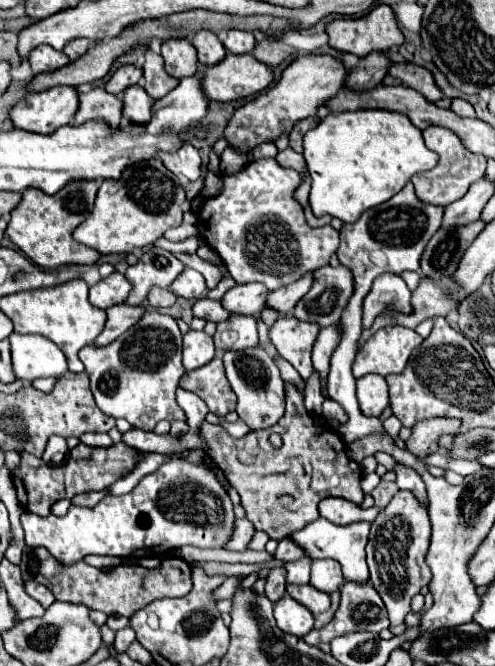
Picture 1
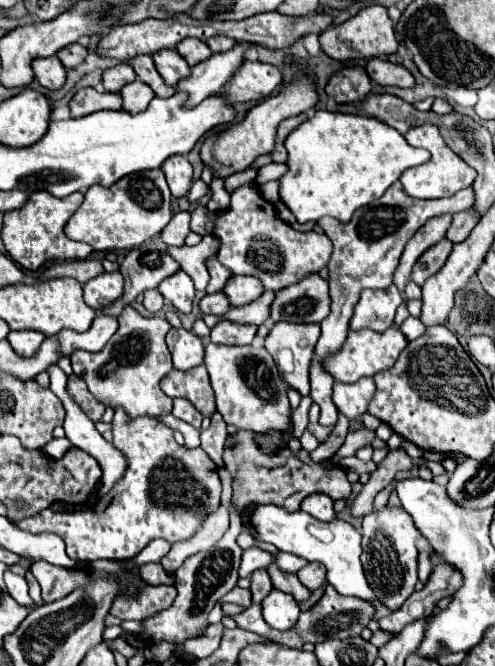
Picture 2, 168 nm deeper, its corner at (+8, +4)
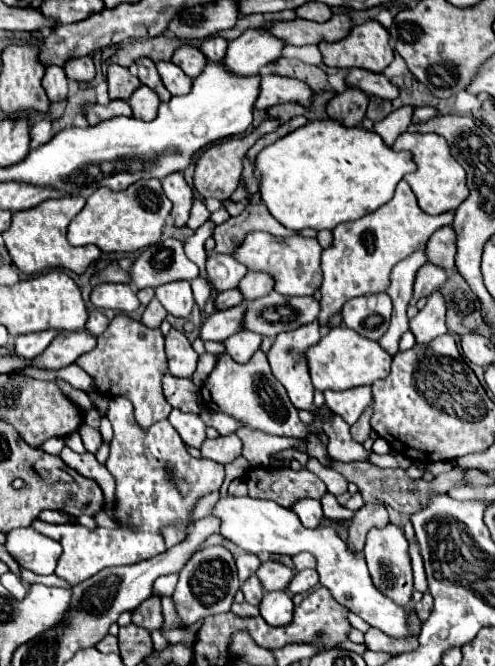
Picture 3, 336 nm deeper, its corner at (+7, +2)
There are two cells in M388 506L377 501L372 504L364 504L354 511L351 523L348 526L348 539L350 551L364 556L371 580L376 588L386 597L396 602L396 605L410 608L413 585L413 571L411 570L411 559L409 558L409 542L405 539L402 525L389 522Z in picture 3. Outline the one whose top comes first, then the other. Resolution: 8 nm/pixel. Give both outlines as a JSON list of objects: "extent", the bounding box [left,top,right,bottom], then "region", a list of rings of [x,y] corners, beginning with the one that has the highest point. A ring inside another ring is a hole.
[{"extent":[346,501,389,556],"region":[[[382,501],[372,504],[364,502],[357,511],[354,511],[348,526],[348,539],[346,539],[350,551],[354,551],[359,556],[364,554],[367,532],[371,528],[382,528],[389,523],[387,508],[388,506],[382,504]]]},{"extent":[363,522,414,608],"region":[[[389,522],[382,528],[371,528],[367,532],[363,556],[376,588],[396,602],[396,605],[410,608],[413,602],[411,595],[414,591],[414,581],[409,558],[409,542],[405,538],[402,525]]]}]

